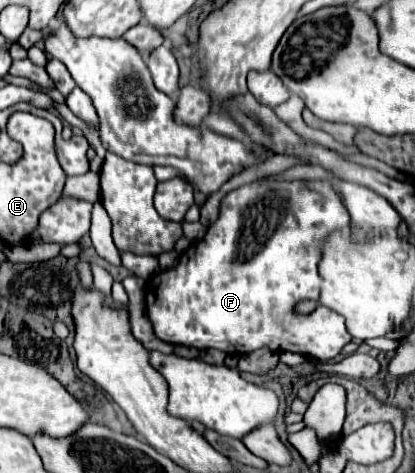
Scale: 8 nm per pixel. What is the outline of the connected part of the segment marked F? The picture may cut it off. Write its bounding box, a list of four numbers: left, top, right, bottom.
[146,179,352,361]

